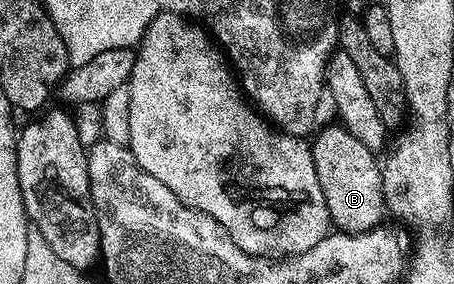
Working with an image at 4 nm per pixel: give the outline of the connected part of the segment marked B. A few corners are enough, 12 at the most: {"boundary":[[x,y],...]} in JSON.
{"boundary":[[342,125],[312,136],[339,231],[382,226],[378,156]]}

